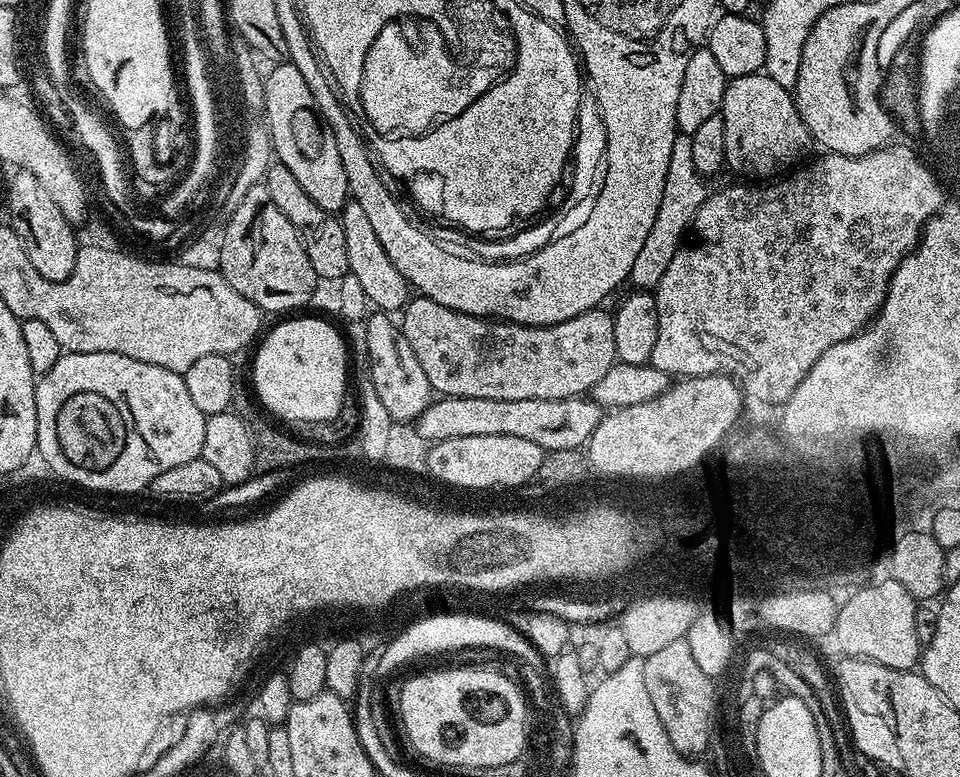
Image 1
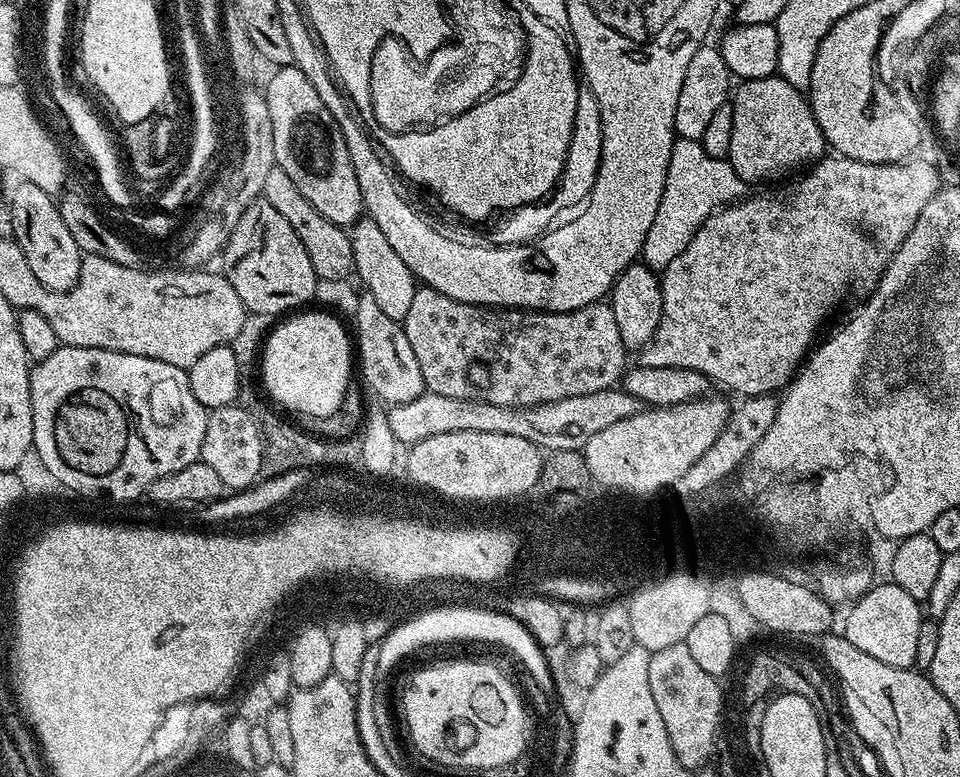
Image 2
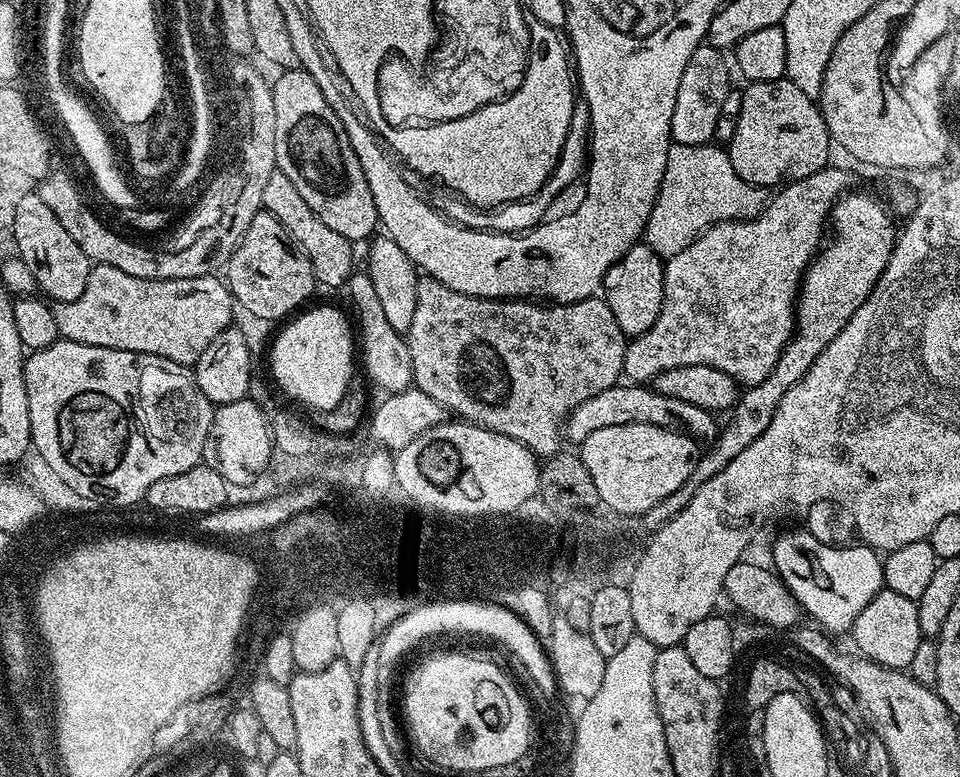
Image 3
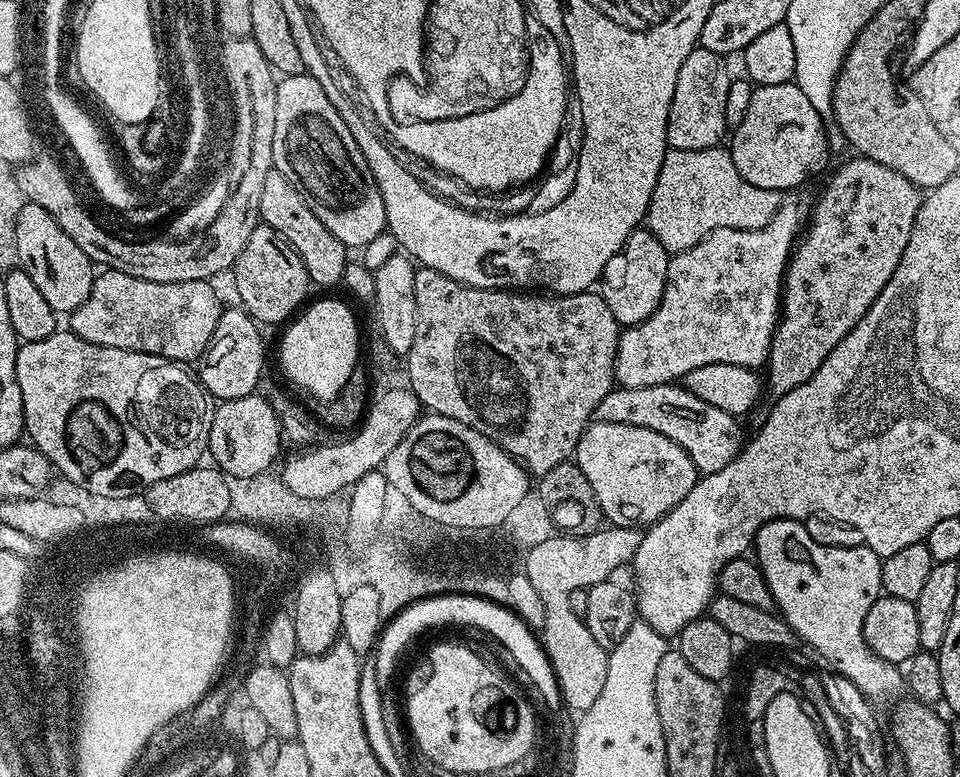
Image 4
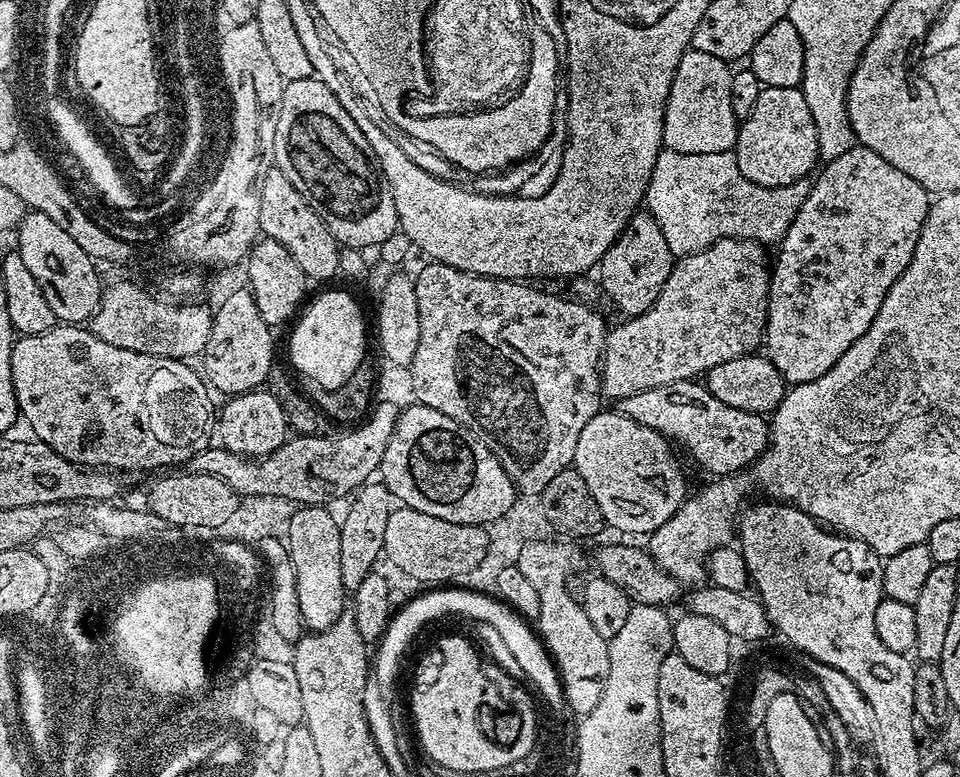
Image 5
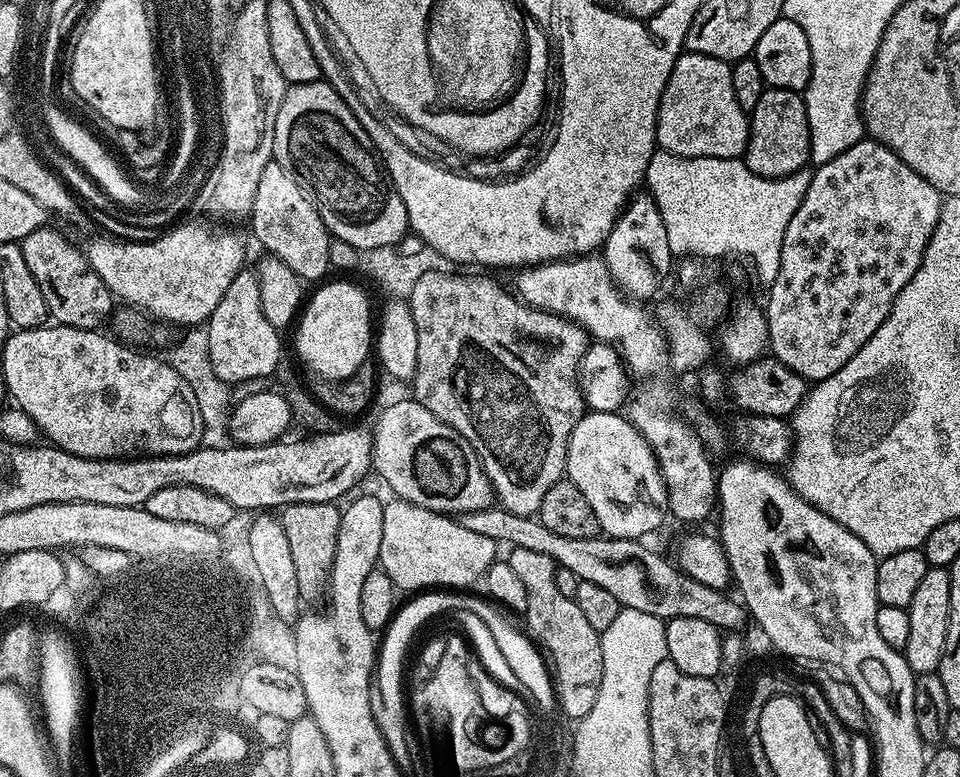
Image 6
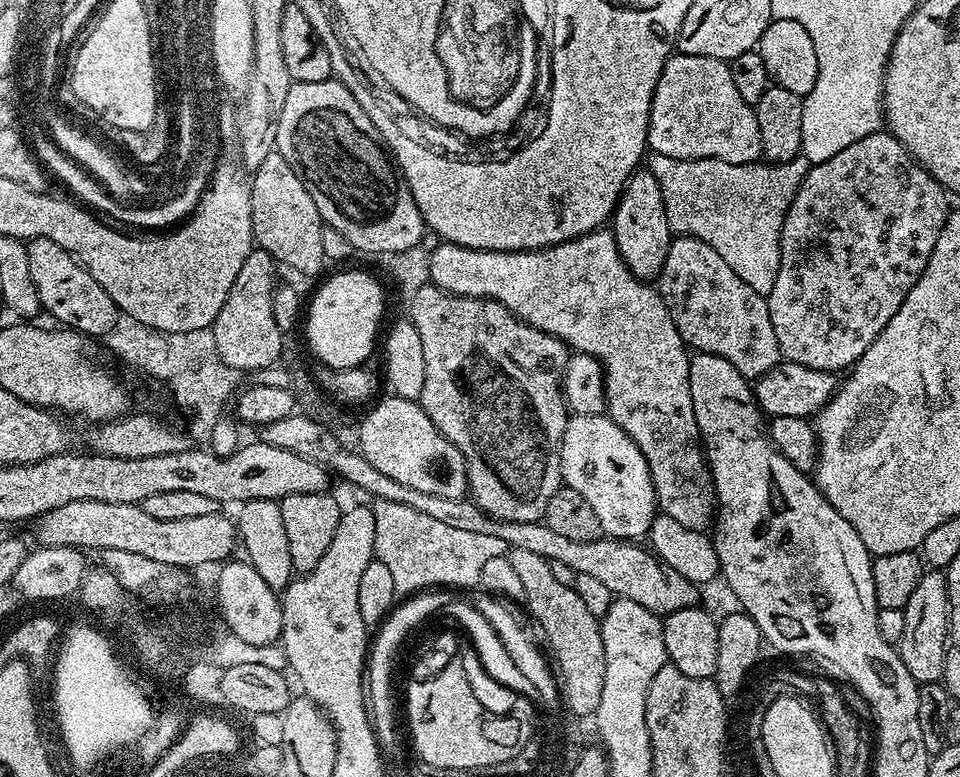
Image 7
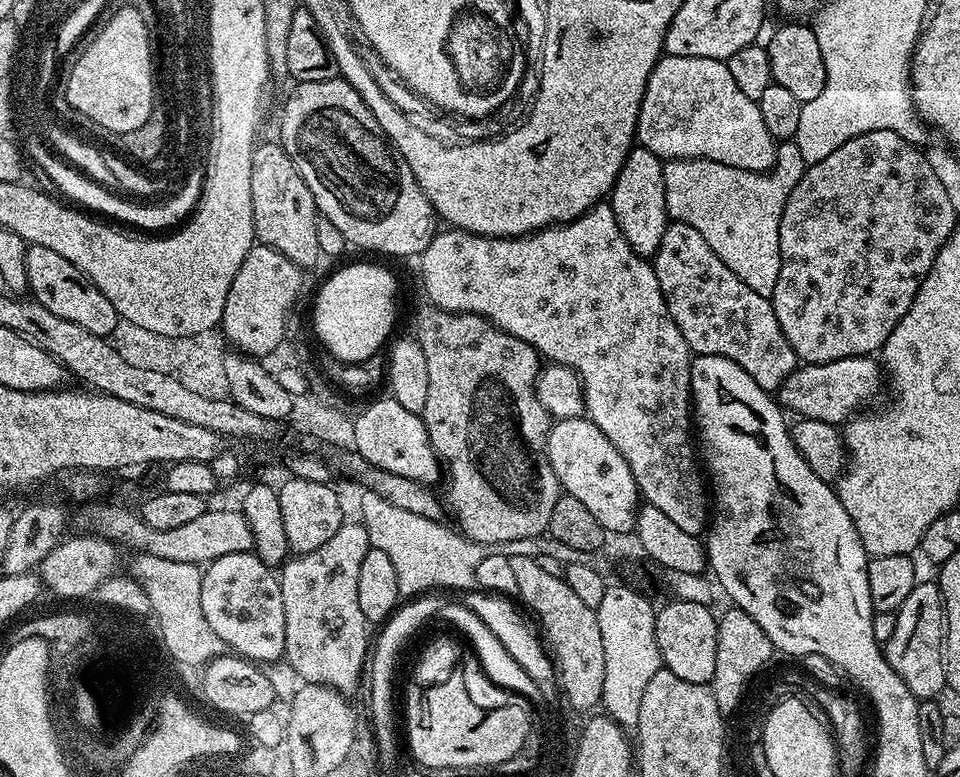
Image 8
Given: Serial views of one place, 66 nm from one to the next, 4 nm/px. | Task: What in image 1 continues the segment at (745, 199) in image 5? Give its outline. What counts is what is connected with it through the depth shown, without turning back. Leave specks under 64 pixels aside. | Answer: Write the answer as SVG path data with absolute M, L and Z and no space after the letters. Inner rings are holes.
M677 134L674 138L674 150L670 150L670 166L666 169L666 186L662 186L662 202L658 206L658 215L654 226L650 226L650 235L638 253L630 277L631 287L636 290L655 289L656 283L666 274L670 258L679 250L686 233L692 227L692 219L698 214L702 202L710 195L710 188L704 185L705 177L694 162L694 153L690 150L691 135Z

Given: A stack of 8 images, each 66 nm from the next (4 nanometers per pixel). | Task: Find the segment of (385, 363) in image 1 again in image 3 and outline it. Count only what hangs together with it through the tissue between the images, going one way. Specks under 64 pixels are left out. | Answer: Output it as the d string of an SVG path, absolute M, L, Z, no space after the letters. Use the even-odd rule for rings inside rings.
M355 271L346 285L352 304L358 314L358 346L364 354L364 368L367 376L380 388L382 392L391 394L401 392L413 385L413 362L410 359L409 346L403 333L394 330L394 326L387 321L383 307L379 304L378 293L365 271Z

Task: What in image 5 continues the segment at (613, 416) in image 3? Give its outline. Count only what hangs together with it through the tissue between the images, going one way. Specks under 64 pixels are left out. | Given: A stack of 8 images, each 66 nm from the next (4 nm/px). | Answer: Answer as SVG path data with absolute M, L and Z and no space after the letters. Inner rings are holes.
M675 380L666 386L654 386L638 394L630 394L630 398L619 401L618 408L626 418L660 433L673 445L681 444L693 462L702 471L709 472L708 476L712 478L741 472L756 462L769 446L769 421L765 417L746 410L737 410L734 406L726 406L726 402L718 402L718 398L710 394L707 386L696 380Z

